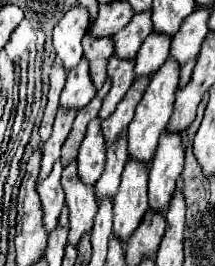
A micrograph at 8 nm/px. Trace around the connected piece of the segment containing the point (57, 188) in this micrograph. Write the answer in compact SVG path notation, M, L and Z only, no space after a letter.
M57 162L53 166L53 172L37 186L41 198L41 210L43 210L43 226L47 232L55 230L57 218L65 204L65 194L59 180L61 180L61 162Z

